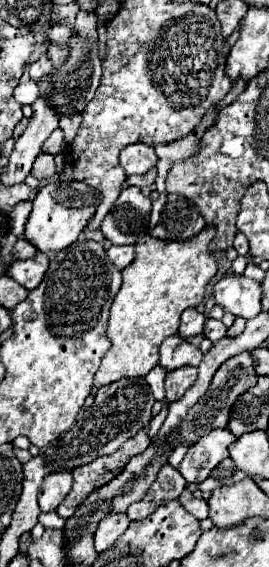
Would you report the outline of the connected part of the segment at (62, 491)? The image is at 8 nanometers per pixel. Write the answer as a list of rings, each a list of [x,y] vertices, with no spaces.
[[[67,470],[63,472],[53,472],[51,476],[47,476],[47,480],[43,480],[43,488],[39,490],[39,506],[43,512],[55,510],[63,498],[69,494],[73,484],[73,478]]]

